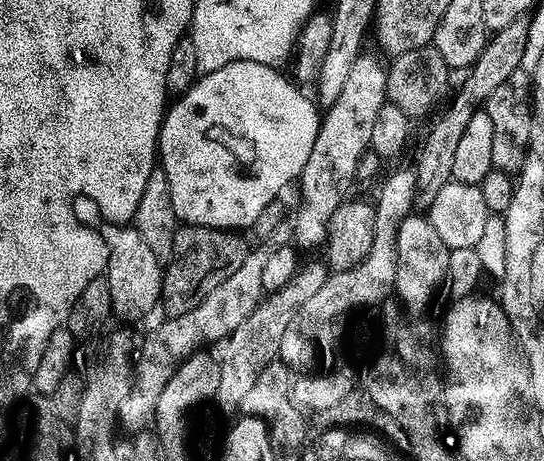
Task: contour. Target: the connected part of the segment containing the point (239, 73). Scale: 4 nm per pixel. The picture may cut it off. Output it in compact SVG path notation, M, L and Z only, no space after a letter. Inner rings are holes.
M240 60L224 64L224 68L216 68L216 72L208 72L201 75L186 94L177 99L178 102L167 109L162 119L162 129L158 131L158 153L160 168L168 176L168 188L172 192L172 208L179 223L187 226L207 226L213 230L233 230L235 232L245 231L245 226L253 227L257 223L260 212L268 207L273 200L282 193L281 190L290 181L301 179L304 164L308 164L308 156L312 153L312 144L316 144L318 127L320 125L320 110L315 99L310 98L302 90L297 90L284 75L281 69L260 64L252 60Z

